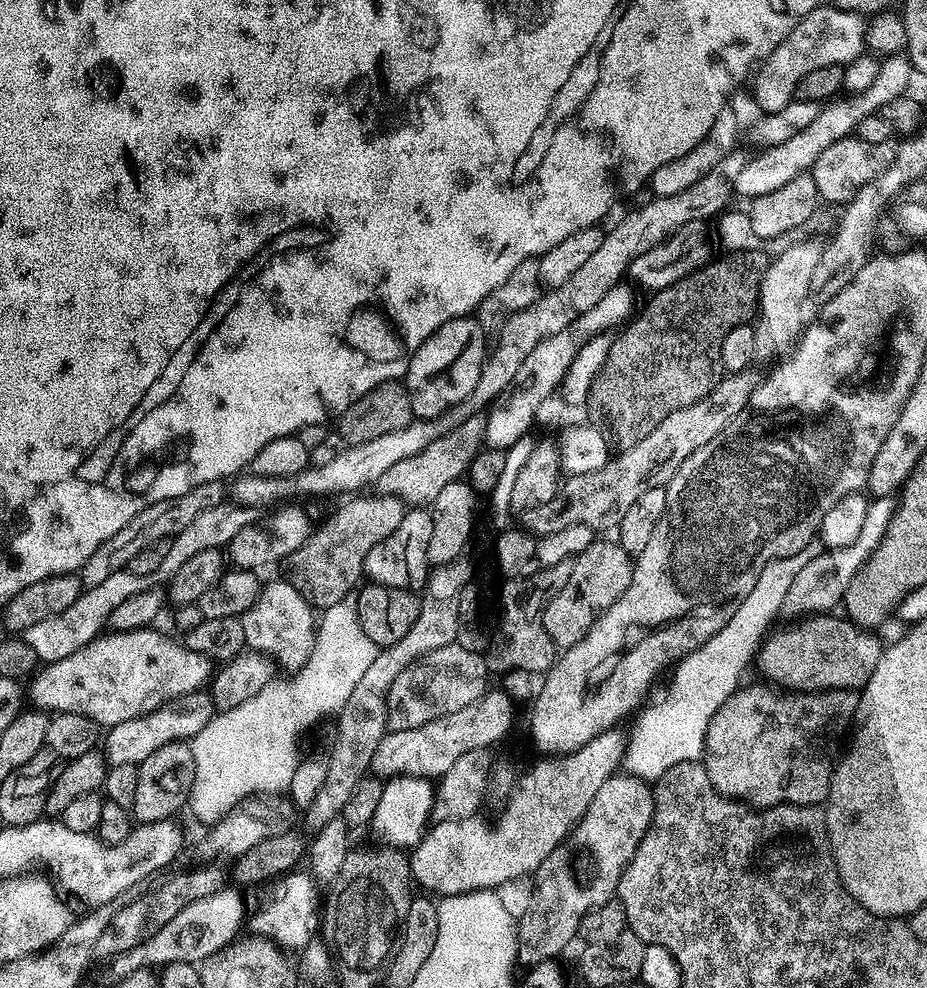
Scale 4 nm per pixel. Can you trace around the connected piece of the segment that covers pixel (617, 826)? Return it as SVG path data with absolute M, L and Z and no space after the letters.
M633 774L612 775L595 794L593 802L585 812L585 816L558 847L549 854L534 873L532 884L532 901L524 912L524 917L518 920L518 939L516 942L517 961L525 966L555 961L559 952L578 936L581 924L591 912L610 903L616 896L618 882L626 870L626 866L634 858L636 848L642 842L645 833L652 824L656 811L654 788L643 776Z

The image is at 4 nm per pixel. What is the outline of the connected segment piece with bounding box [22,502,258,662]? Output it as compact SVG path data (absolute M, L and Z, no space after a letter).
M225 502L218 506L210 506L210 510L202 510L202 514L198 514L198 518L194 518L194 522L186 526L186 530L171 537L166 558L162 558L154 574L130 574L126 570L110 574L110 578L98 582L98 586L85 587L78 602L74 602L74 606L70 606L67 610L62 610L62 614L54 614L54 618L45 618L43 622L30 626L22 633L23 641L33 648L40 662L61 660L74 654L74 650L82 650L82 646L86 646L101 635L102 629L108 623L110 610L116 609L124 599L130 598L130 594L142 594L144 590L167 585L174 570L181 568L189 558L194 558L194 554L198 554L201 550L223 549L230 542L230 538L234 538L234 534L242 530L242 526L256 523L258 519L256 512L255 507L239 502Z

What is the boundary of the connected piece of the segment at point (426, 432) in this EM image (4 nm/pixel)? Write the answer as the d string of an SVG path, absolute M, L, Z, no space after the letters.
M467 403L459 404L457 408L451 408L445 416L439 416L437 420L413 419L411 424L402 430L396 430L390 434L382 434L382 438L372 438L370 442L353 444L345 447L338 458L326 462L326 466L307 467L298 477L298 483L312 496L320 496L330 492L348 492L344 494L356 494L367 484L375 485L394 466L394 462L400 462L402 458L408 458L410 454L418 454L430 442L442 438L451 428L456 428L469 415L470 408Z

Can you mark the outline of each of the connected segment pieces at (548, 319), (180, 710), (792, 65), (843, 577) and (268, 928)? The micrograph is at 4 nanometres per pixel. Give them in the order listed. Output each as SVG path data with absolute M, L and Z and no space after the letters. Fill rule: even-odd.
M733 150L702 178L684 190L682 194L673 196L657 196L649 199L649 204L644 204L640 212L632 212L624 216L611 229L607 229L602 246L594 250L594 254L584 265L582 270L574 270L562 286L547 289L526 310L518 310L518 314L511 316L502 326L500 335L495 337L490 355L484 361L484 369L478 378L478 386L474 386L470 402L476 406L489 405L501 393L505 392L514 382L514 374L526 362L530 350L538 346L546 338L554 338L554 334L562 334L575 320L585 316L602 298L614 287L621 283L622 277L627 273L629 264L640 252L650 250L655 244L663 244L673 232L683 229L684 225L719 217L729 207L728 199L733 199L734 185L738 174L746 166L748 156ZM704 219L704 220L703 220ZM621 275L621 276L620 276Z
M204 690L191 692L168 704L163 704L158 710L148 713L147 716L130 718L130 722L111 725L102 740L102 755L109 765L139 765L160 746L172 741L187 741L189 738L197 736L202 730L202 726L206 726L213 715L211 695Z
M821 6L810 14L806 14L806 18L802 18L802 22L798 22L798 26L794 26L794 30L790 30L788 37L766 57L755 73L756 85L753 86L752 92L756 95L757 106L761 108L759 111L771 114L786 107L796 95L798 82L802 82L802 78L806 78L806 74L810 74L810 70L819 70L821 66L834 66L835 64L841 66L853 64L860 56L865 55L865 33L866 20L858 12L847 12L835 6L829 6L829 8Z
M892 496L873 499L866 510L866 522L858 532L856 541L839 547L838 552L826 550L818 558L810 558L810 562L798 572L798 578L790 586L788 604L791 607L808 608L804 610L812 614L828 614L839 609L854 574L858 574L858 570L862 570L864 563L878 550L897 507L897 501Z
M290 871L283 878L277 879L271 885L273 888L272 893L268 896L268 901L253 916L251 913L247 917L247 927L248 925L252 927L249 928L251 935L270 940L273 944L284 950L289 950L288 948L301 950L314 940L322 924L322 911L320 912L322 894L320 898L318 890L320 888L315 876L309 874L307 871L304 871L305 873L300 871Z

